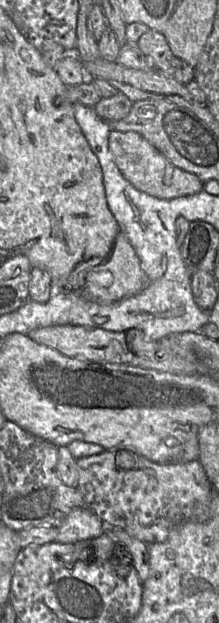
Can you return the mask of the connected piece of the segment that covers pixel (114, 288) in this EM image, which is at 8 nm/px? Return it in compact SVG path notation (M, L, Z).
M119 232L111 253L101 264L91 268L85 274L84 285L78 292L92 301L113 303L139 293L146 285L147 278L134 248L127 236Z

